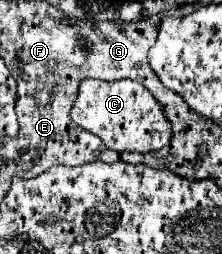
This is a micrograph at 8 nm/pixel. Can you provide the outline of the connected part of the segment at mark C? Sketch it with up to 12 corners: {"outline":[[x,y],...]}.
{"outline":[[84,80],[78,126],[116,152],[170,138],[162,106],[132,80]]}

